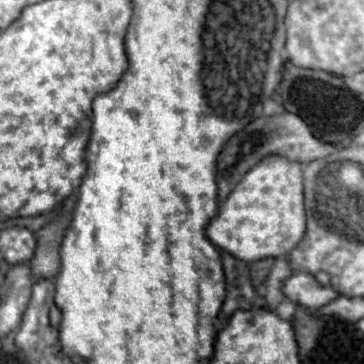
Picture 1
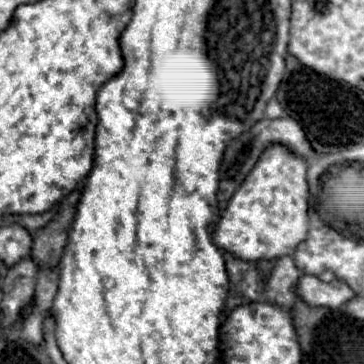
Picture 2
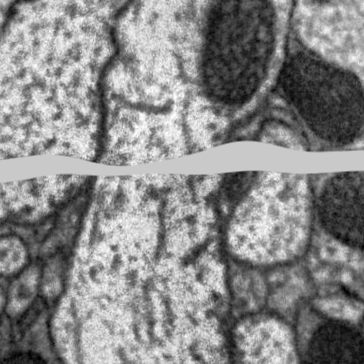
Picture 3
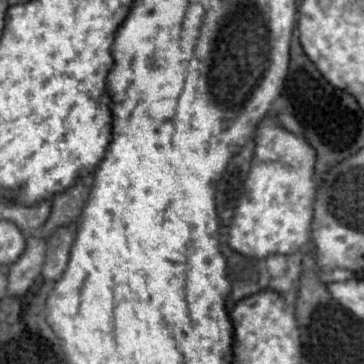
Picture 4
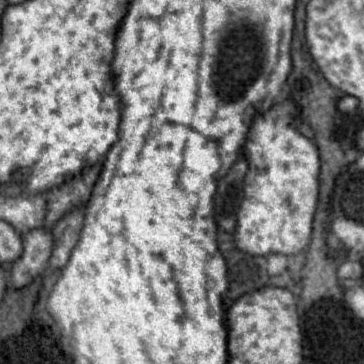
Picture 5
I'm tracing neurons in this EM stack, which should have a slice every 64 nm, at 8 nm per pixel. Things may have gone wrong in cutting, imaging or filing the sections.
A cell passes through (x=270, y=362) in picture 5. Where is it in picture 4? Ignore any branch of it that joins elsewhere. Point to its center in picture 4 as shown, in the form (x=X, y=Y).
(x=268, y=349)

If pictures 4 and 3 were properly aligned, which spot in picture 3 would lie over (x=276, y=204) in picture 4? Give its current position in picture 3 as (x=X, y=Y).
(x=277, y=211)

